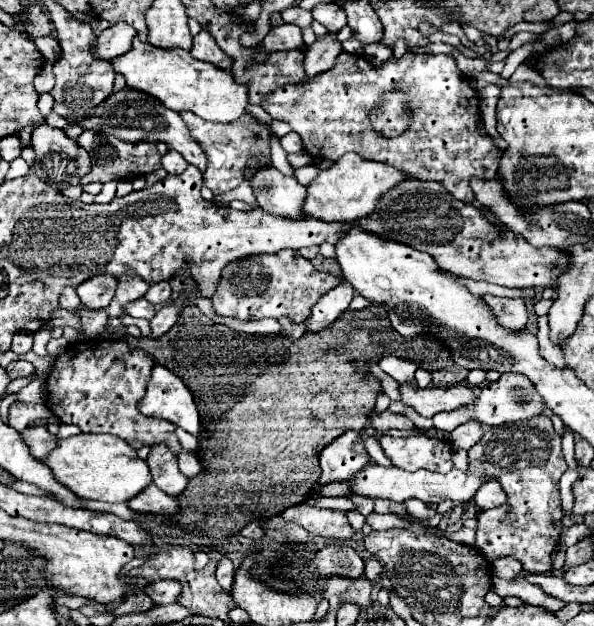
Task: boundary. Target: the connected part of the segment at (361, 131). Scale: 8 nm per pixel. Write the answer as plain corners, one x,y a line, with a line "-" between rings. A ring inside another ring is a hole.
341,52
337,56
337,62
331,70
321,72
309,80
303,80
299,84
281,86
263,102
263,108
271,114
275,120
285,120
291,124
291,128
301,134
305,152
313,158
321,160
339,160
347,152
363,154
367,160
387,162
391,166
397,166
399,170
405,170
411,178
419,180
437,180
441,182
457,200
461,202
475,202
475,194
471,188
471,178
483,178
491,180
497,174
501,150
495,144
495,138
489,134
479,132
479,100
477,91
471,86
470,81
462,77
457,68
455,59
445,54
413,54
407,52
401,58
391,56
387,62
373,66
363,56
353,56
347,52
-
387,90
401,90
406,94
405,106
413,114
413,126
403,136
397,138
377,138
371,136
369,142
369,122
365,120
365,110
371,110
377,104
377,98

